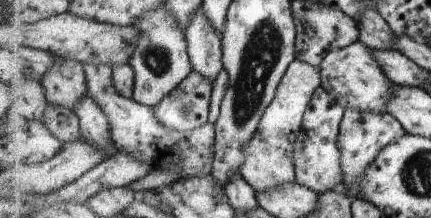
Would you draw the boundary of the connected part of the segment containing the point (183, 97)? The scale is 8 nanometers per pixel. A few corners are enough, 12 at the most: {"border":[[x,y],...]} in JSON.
{"border":[[192,72],[154,111],[169,130],[208,123],[211,81]]}

